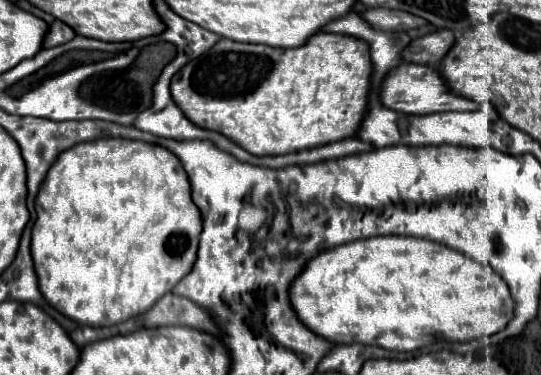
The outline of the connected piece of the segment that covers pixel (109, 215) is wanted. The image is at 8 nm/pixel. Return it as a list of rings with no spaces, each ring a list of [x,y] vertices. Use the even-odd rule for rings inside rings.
[[[99,139],[91,143],[81,143],[75,145],[59,155],[59,159],[53,163],[51,171],[47,173],[47,179],[43,181],[43,187],[37,195],[37,221],[33,225],[33,235],[31,235],[31,255],[35,261],[35,273],[39,277],[39,289],[43,297],[63,315],[71,317],[77,323],[91,325],[91,327],[109,327],[123,323],[131,317],[137,317],[145,311],[149,311],[165,293],[173,291],[173,287],[191,271],[195,259],[197,259],[197,249],[199,249],[199,235],[203,229],[201,221],[201,211],[191,199],[191,183],[189,177],[181,165],[181,161],[165,147],[151,145],[145,141],[131,141],[131,139]]]

